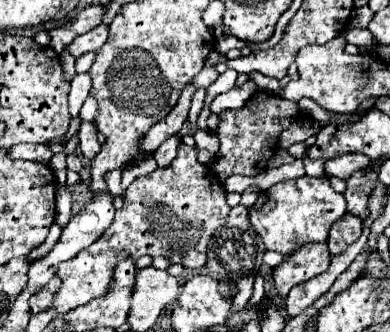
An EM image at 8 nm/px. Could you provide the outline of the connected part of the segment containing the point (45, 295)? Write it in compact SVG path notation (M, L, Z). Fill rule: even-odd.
M52 277L38 293L34 293L34 295L30 297L30 309L32 309L32 313L40 313L40 311L48 309L48 305L52 303L58 287L60 287L60 279Z

